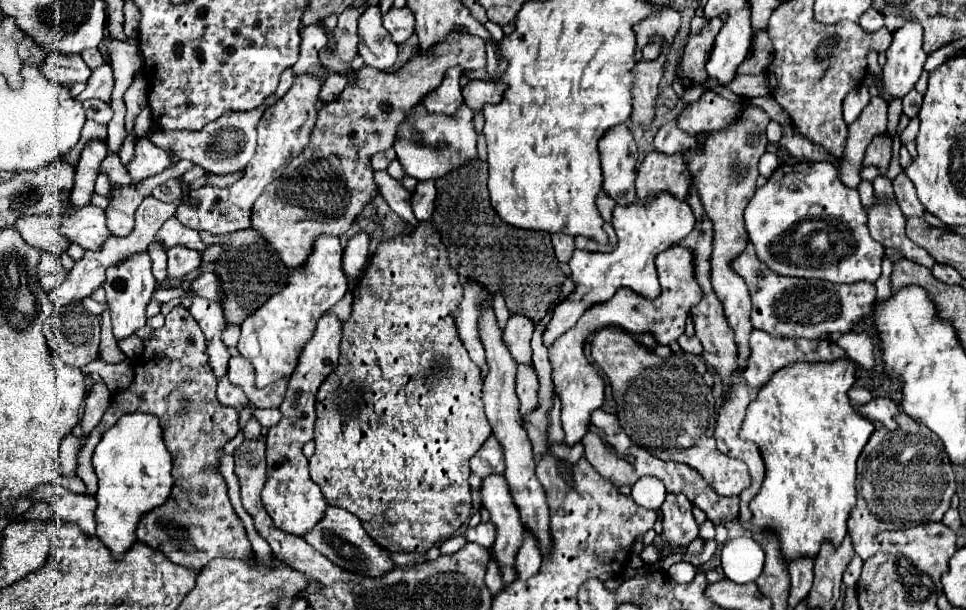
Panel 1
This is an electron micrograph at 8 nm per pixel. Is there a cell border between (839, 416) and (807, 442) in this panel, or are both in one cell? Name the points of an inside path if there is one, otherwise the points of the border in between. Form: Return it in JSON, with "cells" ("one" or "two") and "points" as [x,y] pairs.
{"cells":"one","points":[[834,420],[812,424]]}

